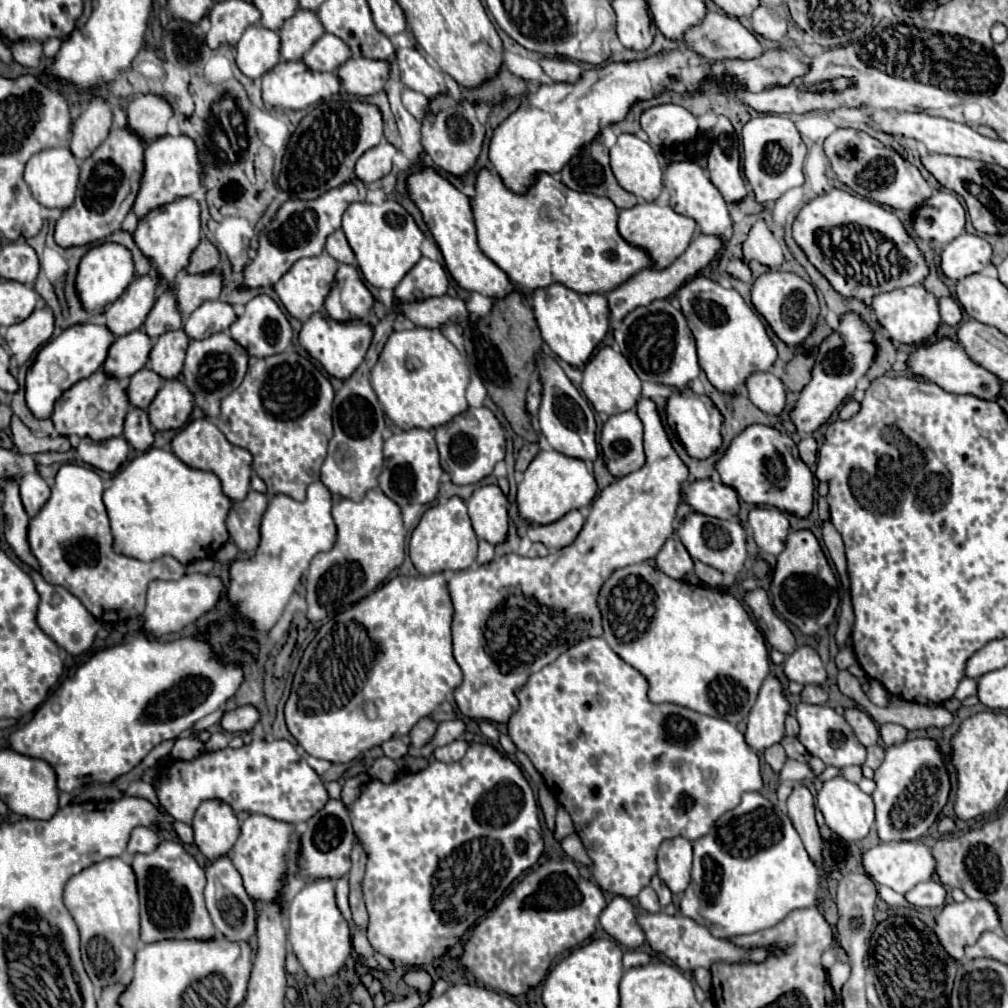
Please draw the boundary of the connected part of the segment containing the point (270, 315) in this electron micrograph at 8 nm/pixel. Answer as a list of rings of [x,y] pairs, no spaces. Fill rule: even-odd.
[[[258,295],[258,297],[254,297],[252,301],[246,303],[246,311],[230,327],[230,335],[234,337],[234,341],[238,341],[248,351],[248,355],[268,357],[268,355],[274,355],[274,353],[282,353],[290,345],[292,327],[288,323],[286,313],[278,307],[278,303],[272,297]]]

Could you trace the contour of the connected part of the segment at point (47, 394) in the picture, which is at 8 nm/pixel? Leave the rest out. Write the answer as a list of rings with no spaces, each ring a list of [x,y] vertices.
[[[96,323],[68,327],[62,335],[50,339],[38,351],[34,365],[26,375],[26,403],[28,403],[30,411],[38,419],[50,417],[56,399],[66,389],[70,389],[70,385],[80,381],[82,377],[88,377],[90,373],[102,369],[112,343],[114,343],[114,333],[110,333],[110,329],[106,329],[106,325],[96,325]]]

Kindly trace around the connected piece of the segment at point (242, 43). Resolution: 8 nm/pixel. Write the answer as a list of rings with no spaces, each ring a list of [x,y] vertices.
[[[250,25],[236,45],[236,65],[240,71],[250,79],[256,79],[280,61],[280,33]]]

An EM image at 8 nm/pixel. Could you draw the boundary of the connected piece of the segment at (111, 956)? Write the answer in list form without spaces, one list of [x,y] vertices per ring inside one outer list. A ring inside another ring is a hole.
[[[112,857],[86,867],[66,883],[64,905],[80,929],[82,961],[94,987],[118,983],[122,973],[132,967],[140,939],[136,877],[130,865],[120,857]]]

